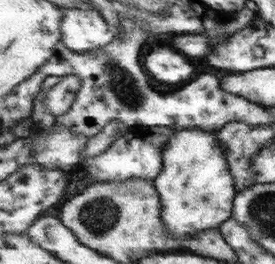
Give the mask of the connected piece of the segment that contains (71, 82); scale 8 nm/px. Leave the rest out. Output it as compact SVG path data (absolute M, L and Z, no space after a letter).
M67 75L44 95L44 102L57 119L64 116L72 109L77 99L77 94L83 86L83 80L79 75Z

